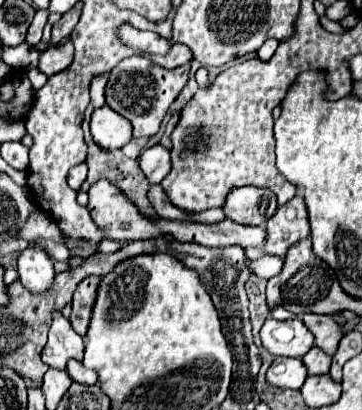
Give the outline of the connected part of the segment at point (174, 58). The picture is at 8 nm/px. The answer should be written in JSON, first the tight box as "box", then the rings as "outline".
{"box":[148,43,192,69],"outline":[[[174,43],[166,55],[148,55],[148,57],[156,65],[162,65],[166,69],[174,69],[174,67],[180,67],[180,65],[192,61],[192,53],[188,51],[188,47],[184,47],[180,43]]]}

